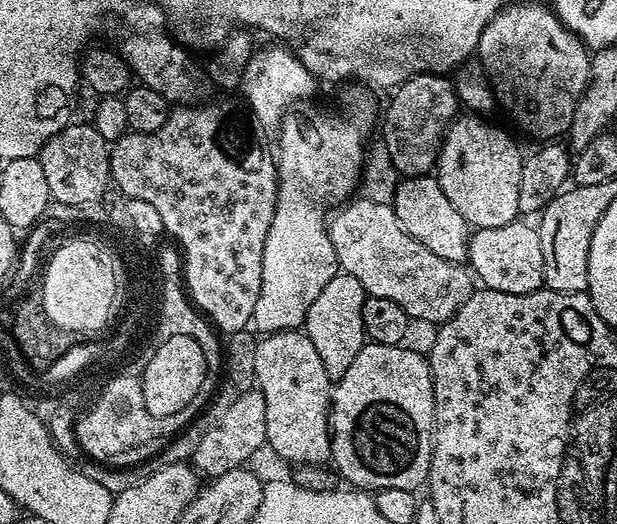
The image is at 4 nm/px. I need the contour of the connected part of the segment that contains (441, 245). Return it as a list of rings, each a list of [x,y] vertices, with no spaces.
[[[433,175],[407,176],[399,179],[393,208],[400,226],[427,250],[448,262],[465,265],[470,254],[470,224],[460,215],[460,210],[448,202]]]

